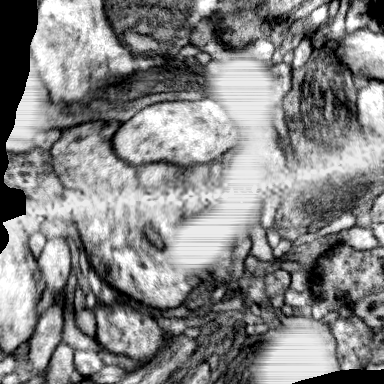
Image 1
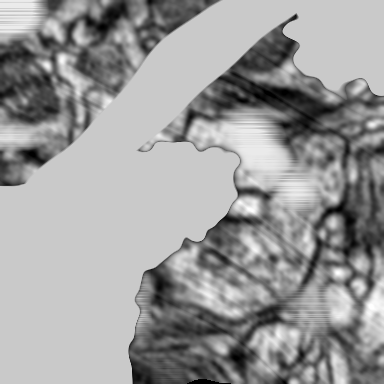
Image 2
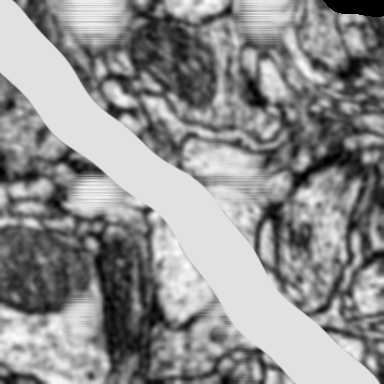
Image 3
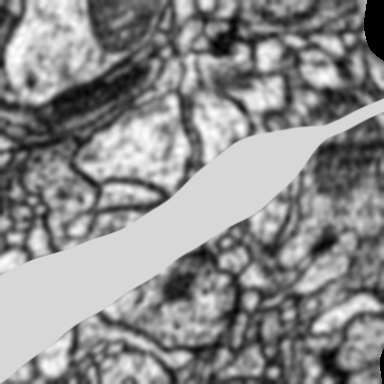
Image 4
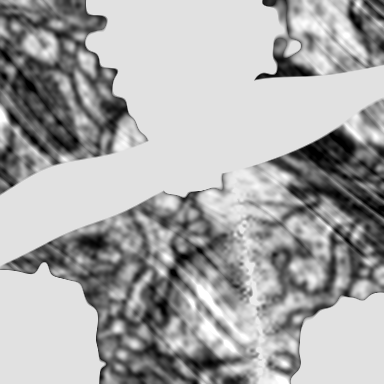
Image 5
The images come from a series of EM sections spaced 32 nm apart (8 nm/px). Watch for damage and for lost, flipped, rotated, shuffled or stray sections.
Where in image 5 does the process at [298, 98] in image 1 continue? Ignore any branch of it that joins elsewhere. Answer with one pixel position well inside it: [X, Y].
[54, 149]

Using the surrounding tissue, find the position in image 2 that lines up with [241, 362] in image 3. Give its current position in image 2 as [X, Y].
[330, 237]

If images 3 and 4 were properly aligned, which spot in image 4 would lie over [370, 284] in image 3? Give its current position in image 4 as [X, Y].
[140, 370]

